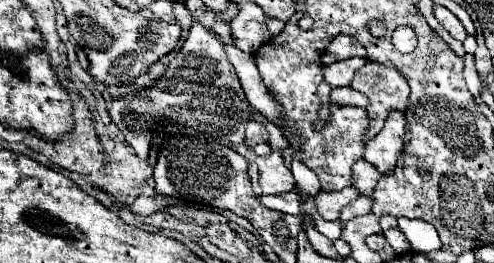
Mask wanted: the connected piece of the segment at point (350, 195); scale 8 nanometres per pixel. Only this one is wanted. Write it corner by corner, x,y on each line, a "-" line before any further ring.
352,186
340,190
340,192
326,192
326,190
320,190
320,192
316,194
316,208
318,208
318,214
320,214
322,218
326,218
326,220
336,220
340,208
342,208
344,204
352,202
354,198
358,198
356,192
358,192
358,190
352,188

